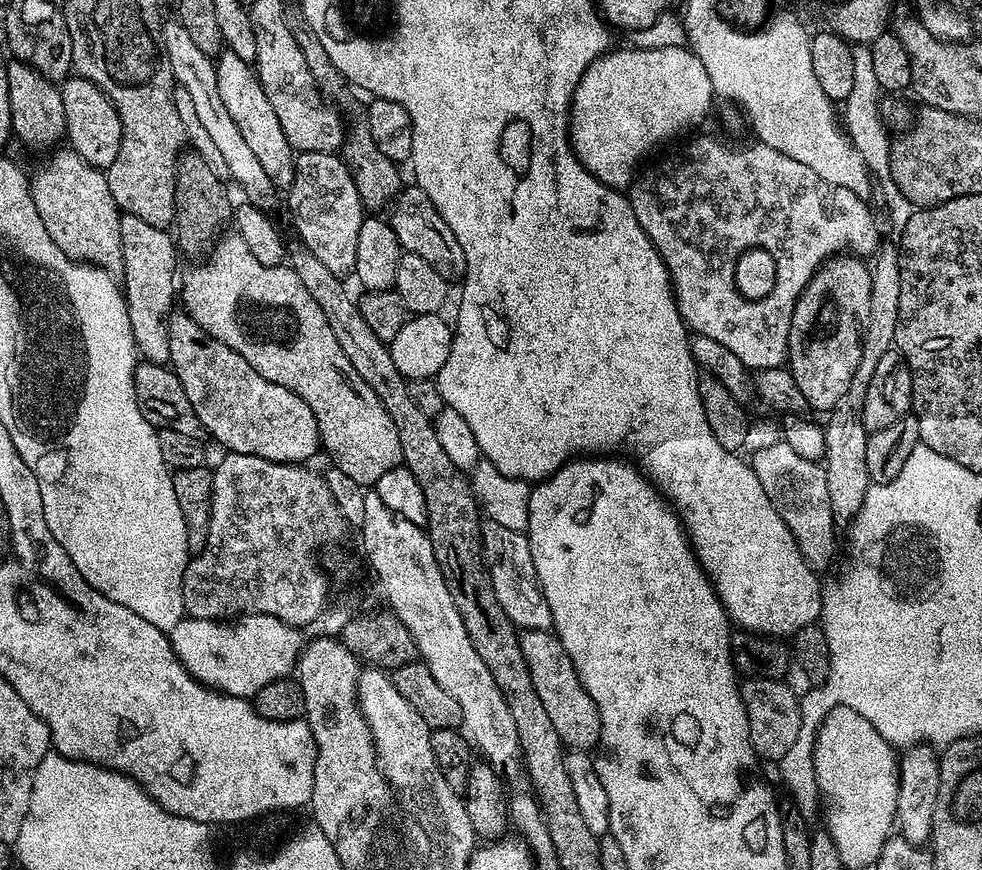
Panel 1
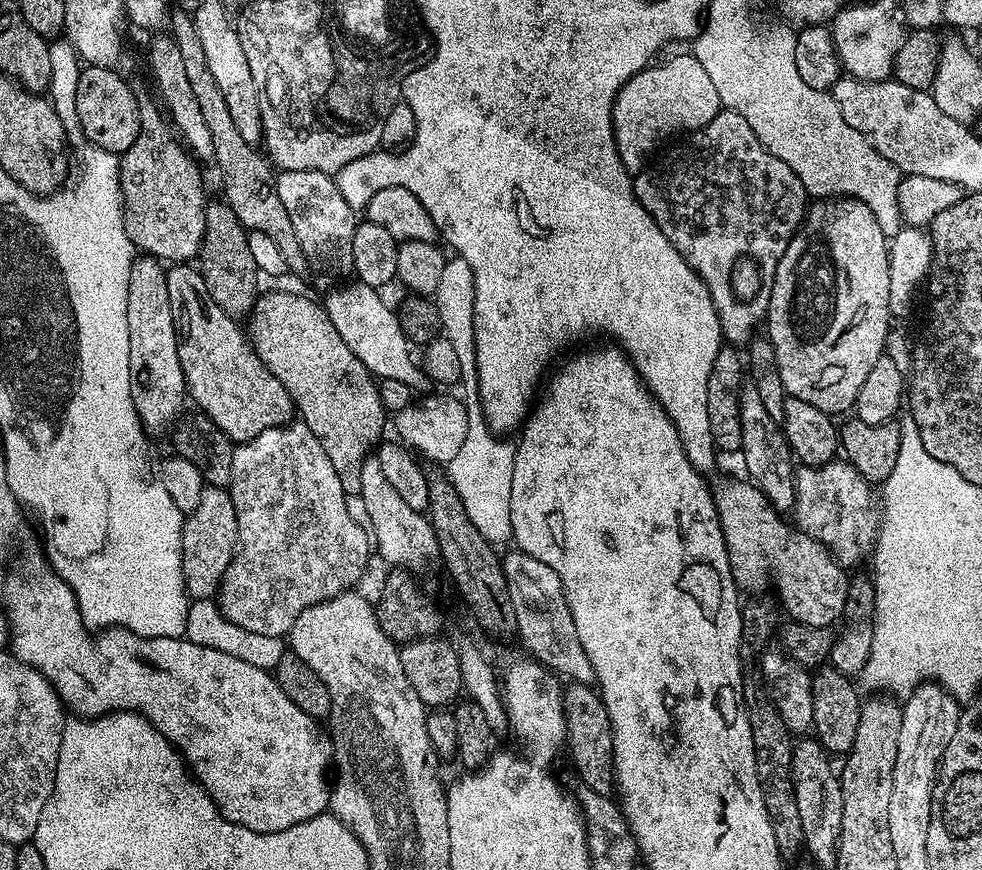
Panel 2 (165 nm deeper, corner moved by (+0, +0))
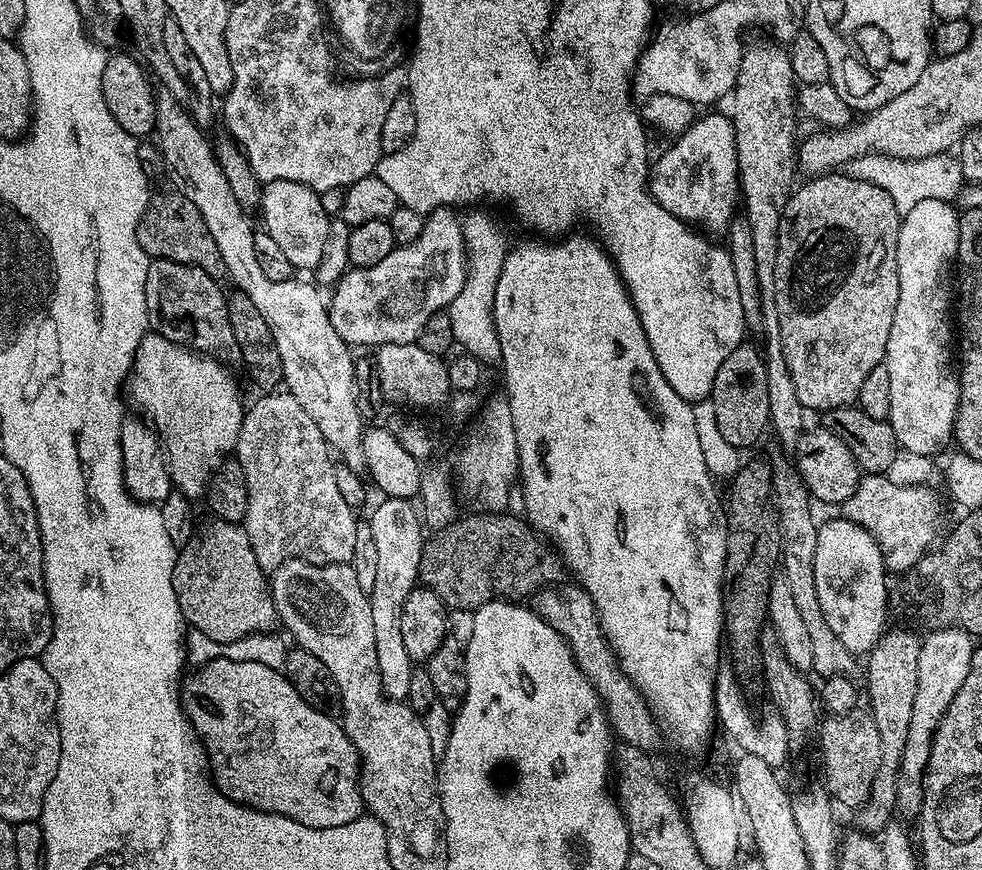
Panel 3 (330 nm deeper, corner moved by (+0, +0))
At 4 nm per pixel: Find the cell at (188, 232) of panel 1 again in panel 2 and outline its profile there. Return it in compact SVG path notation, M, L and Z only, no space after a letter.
M224 202L209 203L204 213L206 228L204 241L200 247L198 267L206 282L206 290L210 298L214 298L214 302L218 302L222 310L226 310L226 314L230 314L233 318L247 317L252 307L256 305L258 295L258 289L256 289L258 273L254 266L254 257L250 254L248 232L235 217L234 211Z

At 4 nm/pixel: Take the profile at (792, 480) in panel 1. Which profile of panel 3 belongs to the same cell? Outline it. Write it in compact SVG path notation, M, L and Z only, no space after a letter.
M868 474L861 479L855 494L842 505L843 519L862 526L878 542L884 555L884 566L892 574L912 571L912 567L937 543L936 531L940 528L940 500L927 483L895 484L884 474Z

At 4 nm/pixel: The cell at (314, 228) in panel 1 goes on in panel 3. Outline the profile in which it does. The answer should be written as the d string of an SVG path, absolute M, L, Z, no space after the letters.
M270 180L263 185L260 193L258 213L264 219L263 231L274 238L274 242L286 254L287 260L292 263L293 269L316 268L324 260L324 251L328 248L328 224L330 217L324 209L321 193L314 191L310 186L302 186L302 182L286 182L285 180Z

